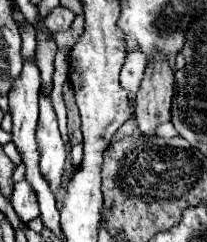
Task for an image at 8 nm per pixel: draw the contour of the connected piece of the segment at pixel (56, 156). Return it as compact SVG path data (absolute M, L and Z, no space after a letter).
M40 91L40 119L38 119L36 137L42 151L40 169L44 177L50 181L52 191L56 193L62 189L62 173L66 165L66 143L60 137L56 113L52 109L50 97L46 97L42 91Z

